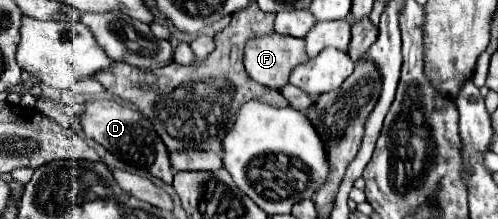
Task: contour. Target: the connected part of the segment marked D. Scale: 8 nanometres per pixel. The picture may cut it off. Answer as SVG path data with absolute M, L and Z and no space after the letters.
M87 100L83 104L83 108L85 110L81 114L81 126L83 126L85 136L99 142L105 150L115 154L125 164L147 170L151 176L161 178L167 184L173 182L175 174L169 164L167 148L165 148L165 144L161 144L161 138L155 134L151 122L147 118L143 118L143 114L139 110L117 104L115 100Z

